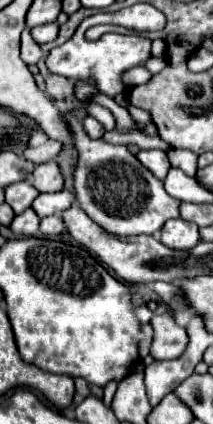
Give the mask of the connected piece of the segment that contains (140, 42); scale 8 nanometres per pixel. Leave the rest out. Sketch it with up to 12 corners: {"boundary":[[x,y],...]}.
{"boundary":[[86,17],[46,57],[52,73],[124,91],[122,73],[150,59],[150,39],[106,33],[86,41]]}

